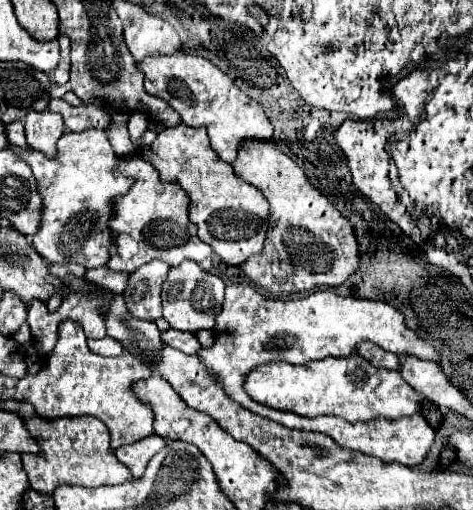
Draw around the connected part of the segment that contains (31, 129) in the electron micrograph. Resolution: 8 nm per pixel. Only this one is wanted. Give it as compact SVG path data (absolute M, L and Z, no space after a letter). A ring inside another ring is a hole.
M29 112L25 116L25 136L27 144L33 150L43 152L45 156L57 154L57 140L65 132L63 118L53 112Z

